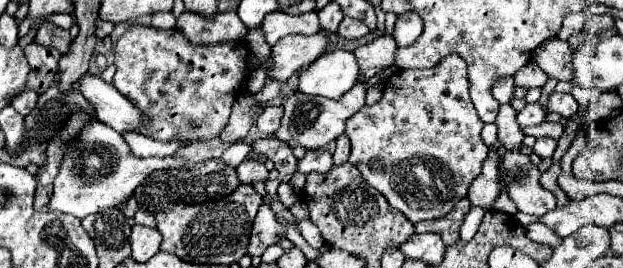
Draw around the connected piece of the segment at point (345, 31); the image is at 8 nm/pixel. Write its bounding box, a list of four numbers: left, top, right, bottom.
[336,17,370,39]

